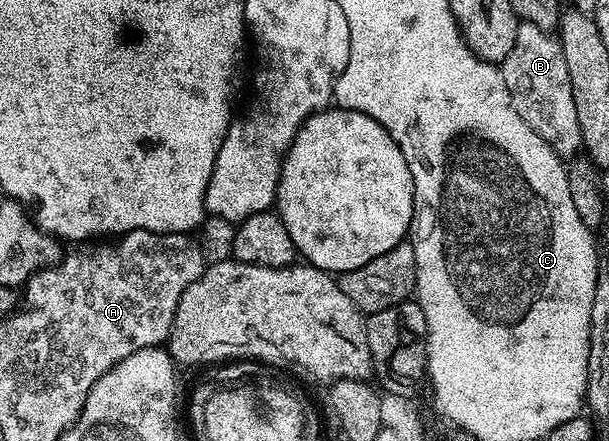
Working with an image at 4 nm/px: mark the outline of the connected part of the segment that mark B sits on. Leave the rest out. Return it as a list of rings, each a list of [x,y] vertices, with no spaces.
[[[522,22],[516,32],[516,44],[512,44],[512,52],[508,52],[500,69],[516,112],[524,116],[527,124],[558,153],[559,158],[573,159],[583,149],[582,134],[572,98],[568,65],[559,39],[536,24]]]

